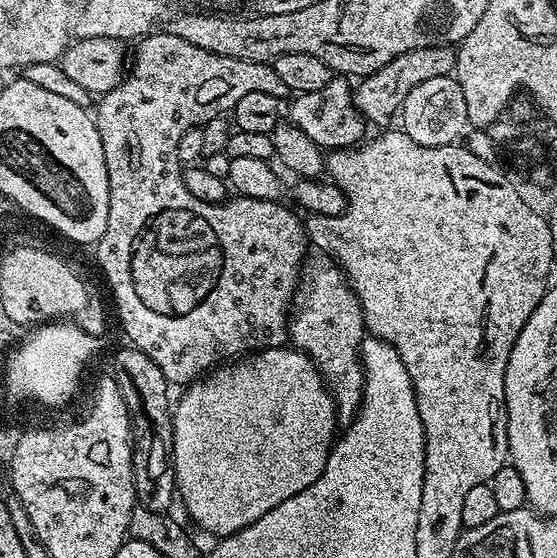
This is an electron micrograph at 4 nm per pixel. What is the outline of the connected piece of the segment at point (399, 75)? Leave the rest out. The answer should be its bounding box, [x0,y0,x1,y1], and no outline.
[352,46,458,123]

